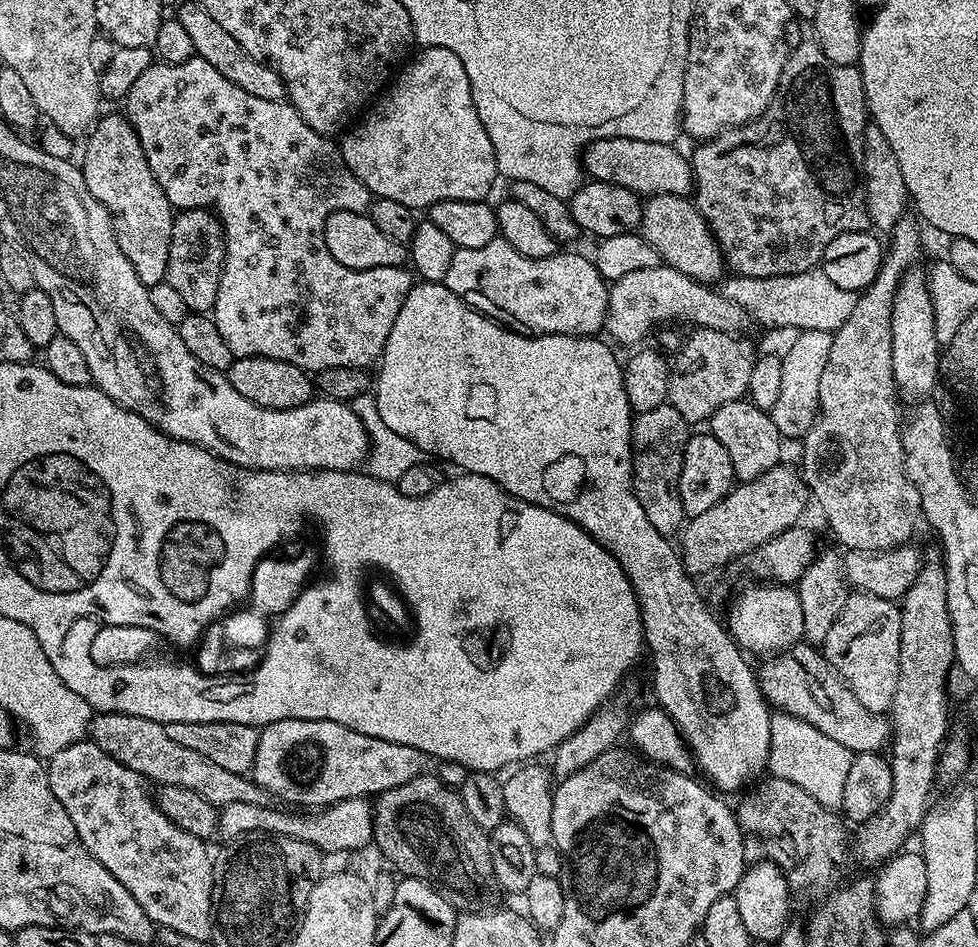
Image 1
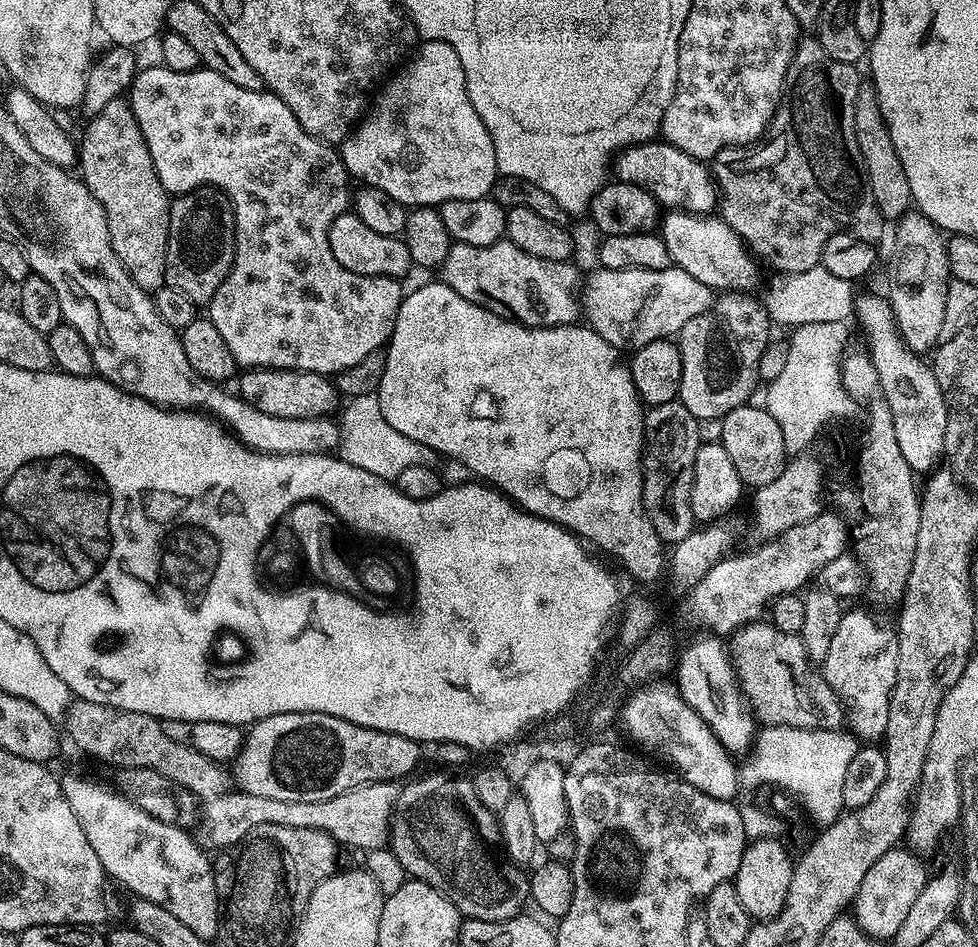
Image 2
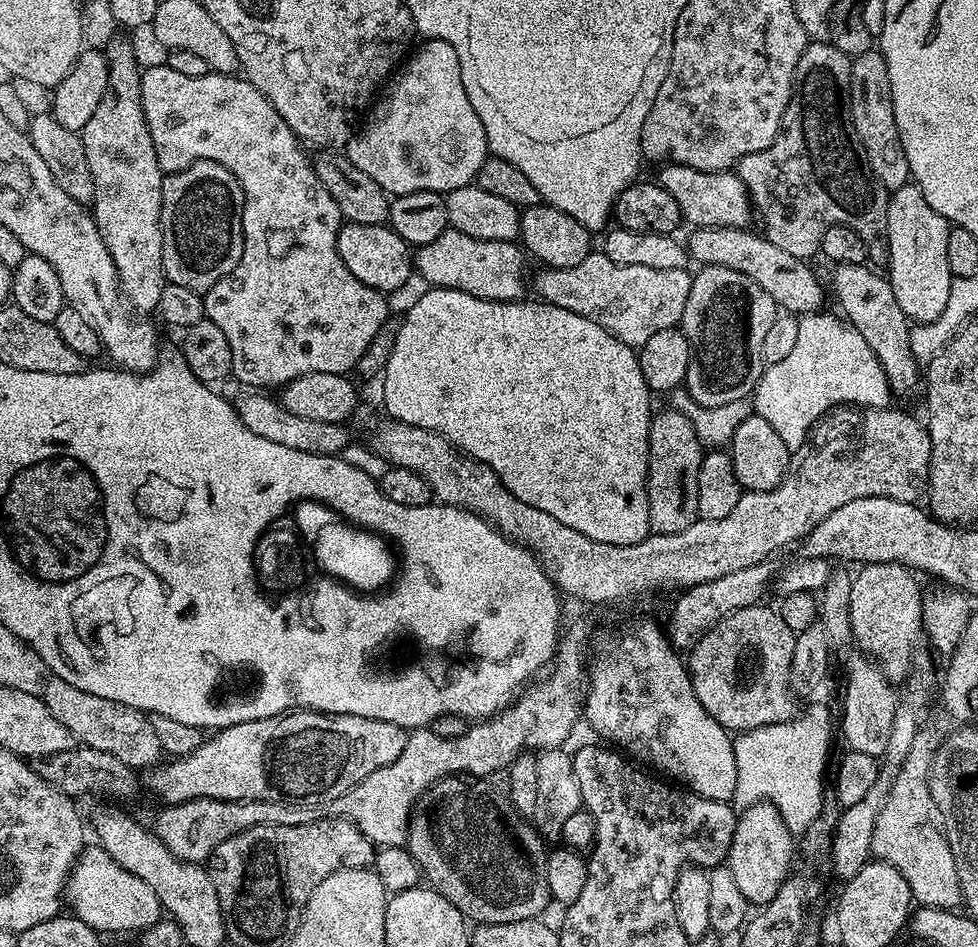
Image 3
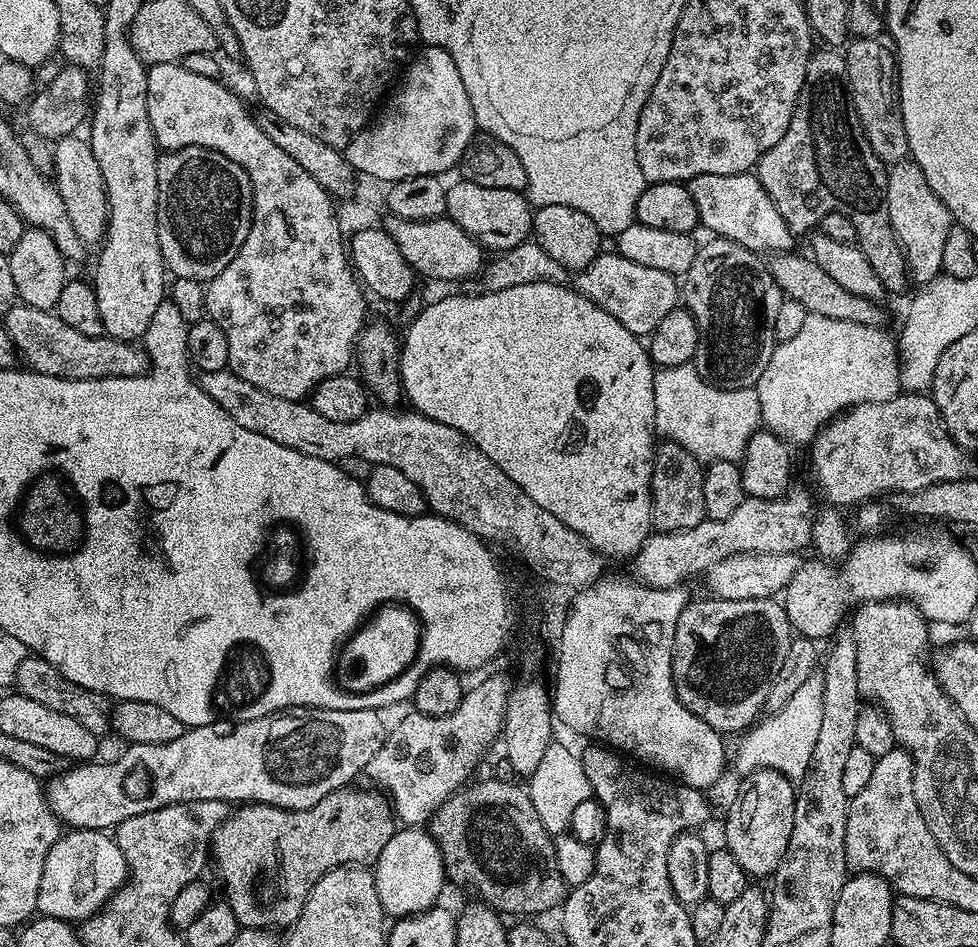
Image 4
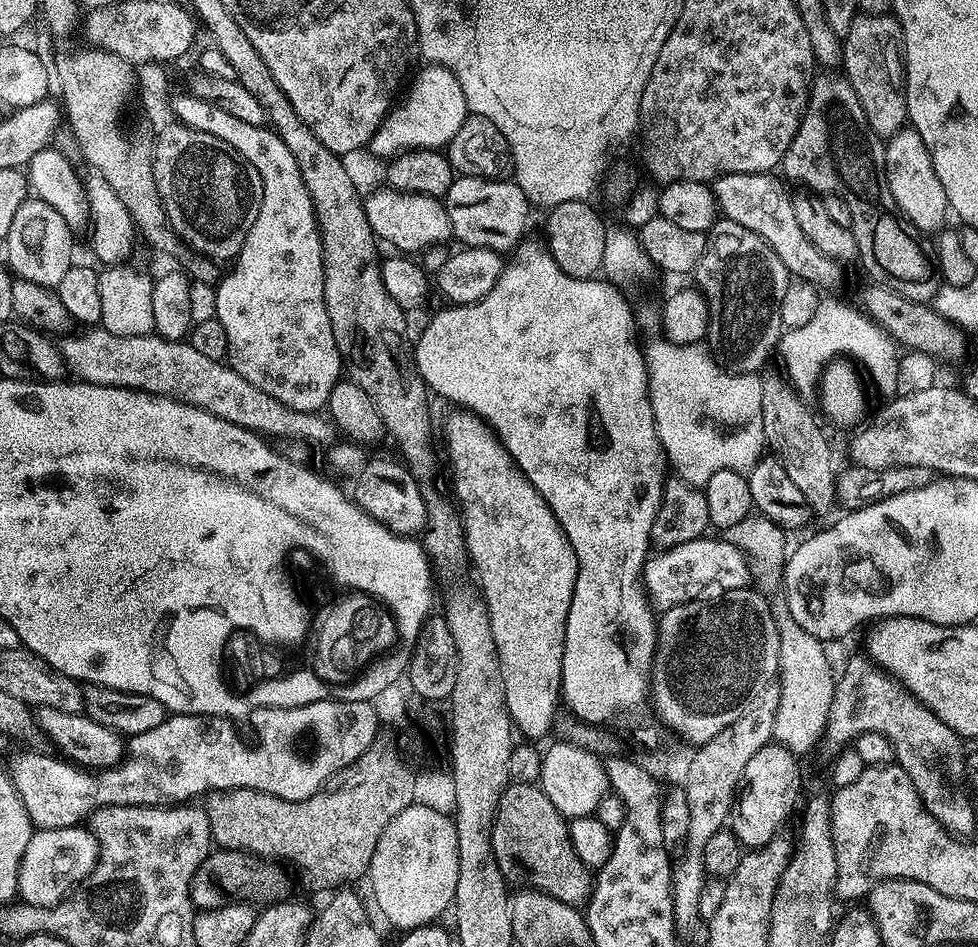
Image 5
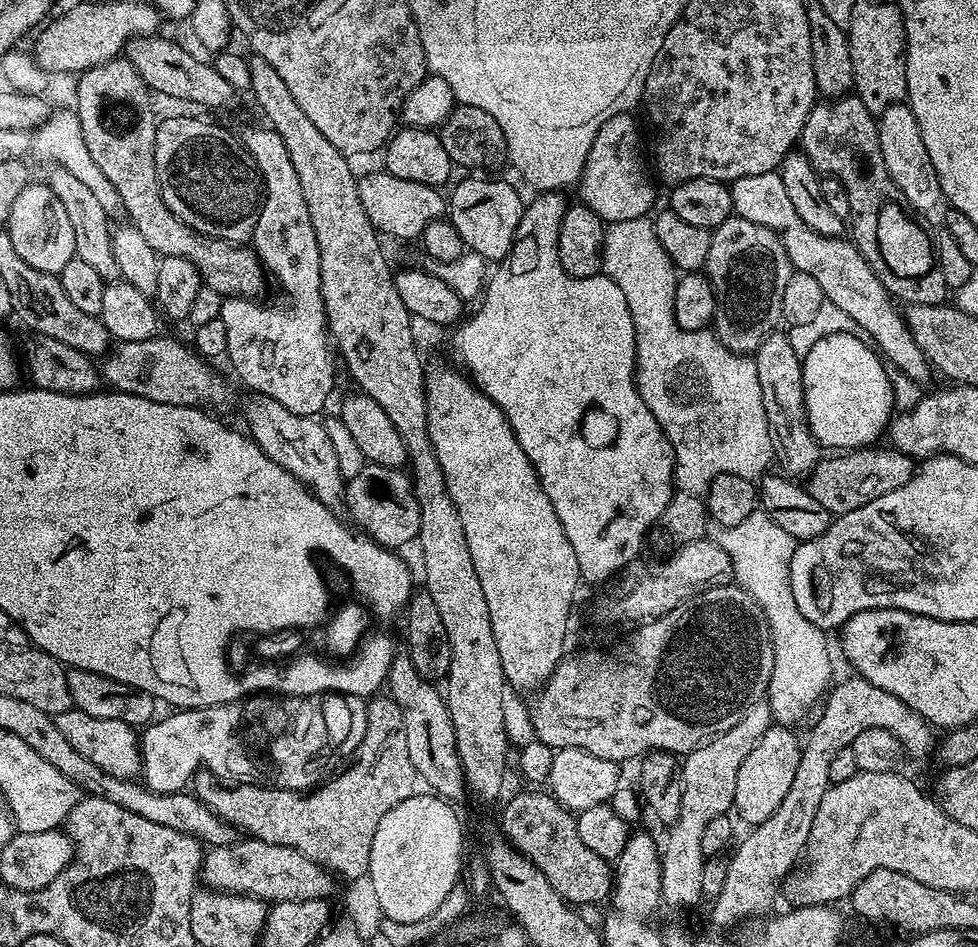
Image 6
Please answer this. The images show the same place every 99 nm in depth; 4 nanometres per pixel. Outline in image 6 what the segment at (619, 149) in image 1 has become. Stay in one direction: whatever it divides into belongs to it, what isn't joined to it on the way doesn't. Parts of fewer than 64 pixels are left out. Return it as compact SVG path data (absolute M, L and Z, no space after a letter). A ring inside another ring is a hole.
M779 171L750 174L746 178L731 181L730 187L733 213L746 218L746 222L758 222L758 226L774 230L780 237L793 269L802 274L810 274L810 278L817 280L818 286L822 286L825 301L838 306L838 310L846 310L853 325L875 345L879 355L893 369L897 368L895 371L899 375L910 378L921 386L927 385L930 365L918 342L914 342L908 323L904 321L903 311L882 286L882 282L876 277L866 258L862 258L851 239L823 236L818 234L818 230L810 230L810 226L806 226L806 222L802 222L802 218L798 218L794 211L794 205L786 195L786 186L782 186Z

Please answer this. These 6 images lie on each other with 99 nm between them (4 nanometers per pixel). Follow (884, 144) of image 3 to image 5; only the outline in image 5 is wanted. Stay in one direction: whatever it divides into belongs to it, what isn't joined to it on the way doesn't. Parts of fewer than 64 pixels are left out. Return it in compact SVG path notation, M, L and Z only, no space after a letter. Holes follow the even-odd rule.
M858 14L850 26L850 30L842 38L844 46L843 75L847 76L854 94L858 94L858 102L862 102L862 114L866 114L866 122L870 122L870 130L881 138L894 136L908 124L908 103L904 93L904 35L902 26L895 15L865 16Z

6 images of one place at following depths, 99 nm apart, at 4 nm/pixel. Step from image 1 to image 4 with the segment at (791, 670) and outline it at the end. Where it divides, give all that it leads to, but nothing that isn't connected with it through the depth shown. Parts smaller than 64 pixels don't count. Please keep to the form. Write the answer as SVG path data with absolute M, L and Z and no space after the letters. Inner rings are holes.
M746 598L745 600L712 600L693 599L684 607L682 614L678 614L678 630L676 631L676 645L672 651L677 661L693 660L692 681L688 688L692 693L686 696L692 712L698 714L714 730L721 734L728 732L743 733L757 723L756 715L765 711L770 694L770 686L782 670L782 662L786 662L786 650L790 650L790 642L794 638L794 629L783 603L779 599Z

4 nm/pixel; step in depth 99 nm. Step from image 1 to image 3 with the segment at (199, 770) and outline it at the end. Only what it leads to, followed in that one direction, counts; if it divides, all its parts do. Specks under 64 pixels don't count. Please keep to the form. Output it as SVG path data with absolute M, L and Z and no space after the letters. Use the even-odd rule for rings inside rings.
M54 675L45 679L42 699L50 714L70 730L73 741L114 754L135 770L146 770L161 763L162 749L151 719L134 706L110 702L110 698L98 698L98 694L86 694L86 690L78 690L78 686L70 686L70 682Z

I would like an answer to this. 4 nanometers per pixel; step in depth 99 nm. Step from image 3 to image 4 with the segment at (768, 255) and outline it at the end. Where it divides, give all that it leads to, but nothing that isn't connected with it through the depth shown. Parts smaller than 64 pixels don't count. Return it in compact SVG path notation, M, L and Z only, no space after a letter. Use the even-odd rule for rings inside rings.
M799 251L781 252L773 255L770 260L772 277L774 282L778 282L780 291L784 293L787 299L798 302L809 314L813 316L825 316L826 318L838 318L846 322L858 322L862 326L871 328L881 327L884 312L879 307L877 301L867 300L864 296L850 294L843 286L838 286L822 266L813 260L811 255L804 254L799 256Z

